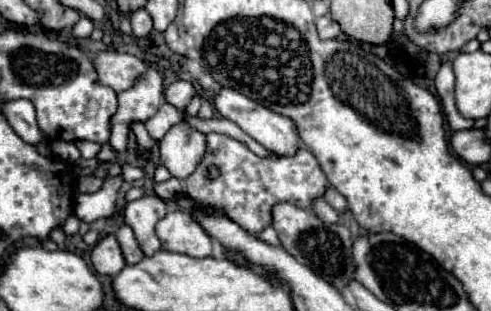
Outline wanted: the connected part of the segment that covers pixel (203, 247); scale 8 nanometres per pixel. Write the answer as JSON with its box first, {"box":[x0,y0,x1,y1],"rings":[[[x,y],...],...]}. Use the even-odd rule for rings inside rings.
{"box":[155,209,211,257],"rings":[[[183,209],[167,213],[155,227],[157,237],[165,251],[185,253],[191,257],[209,257],[211,255],[211,237],[195,221],[195,217]]]}

